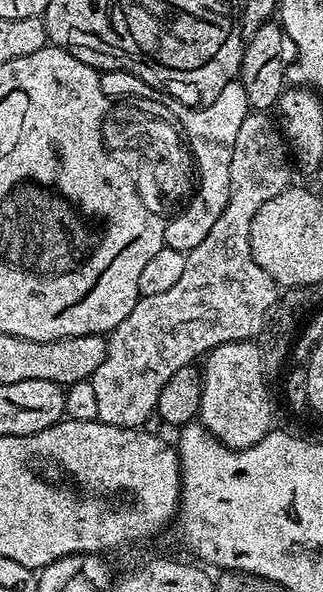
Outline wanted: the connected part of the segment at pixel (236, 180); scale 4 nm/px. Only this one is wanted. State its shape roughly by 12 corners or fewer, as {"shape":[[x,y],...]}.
{"shape":[[249,112],[230,200],[167,292],[141,296],[90,379],[131,430],[162,384],[255,339],[278,287],[250,224],[288,189],[279,125]]}

